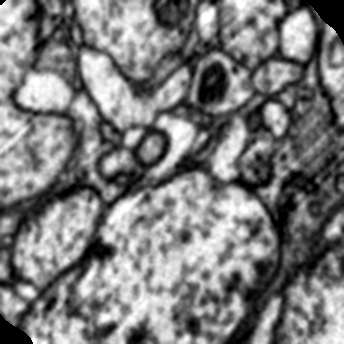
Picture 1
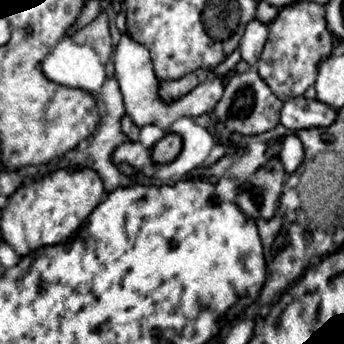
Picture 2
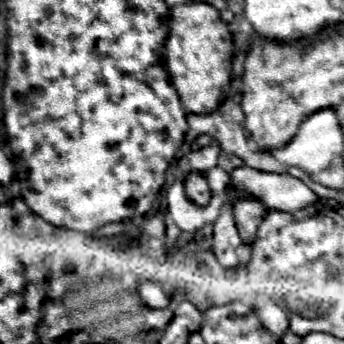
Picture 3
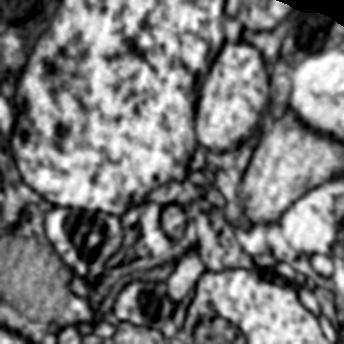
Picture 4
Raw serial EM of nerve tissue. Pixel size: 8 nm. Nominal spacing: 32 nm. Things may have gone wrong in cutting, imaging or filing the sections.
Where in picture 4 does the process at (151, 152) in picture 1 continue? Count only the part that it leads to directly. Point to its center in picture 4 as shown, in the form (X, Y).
(173, 222)

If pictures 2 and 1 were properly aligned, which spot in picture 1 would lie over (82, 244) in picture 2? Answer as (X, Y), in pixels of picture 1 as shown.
(98, 259)

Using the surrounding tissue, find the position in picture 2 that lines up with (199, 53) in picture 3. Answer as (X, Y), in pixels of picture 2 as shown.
(48, 208)

